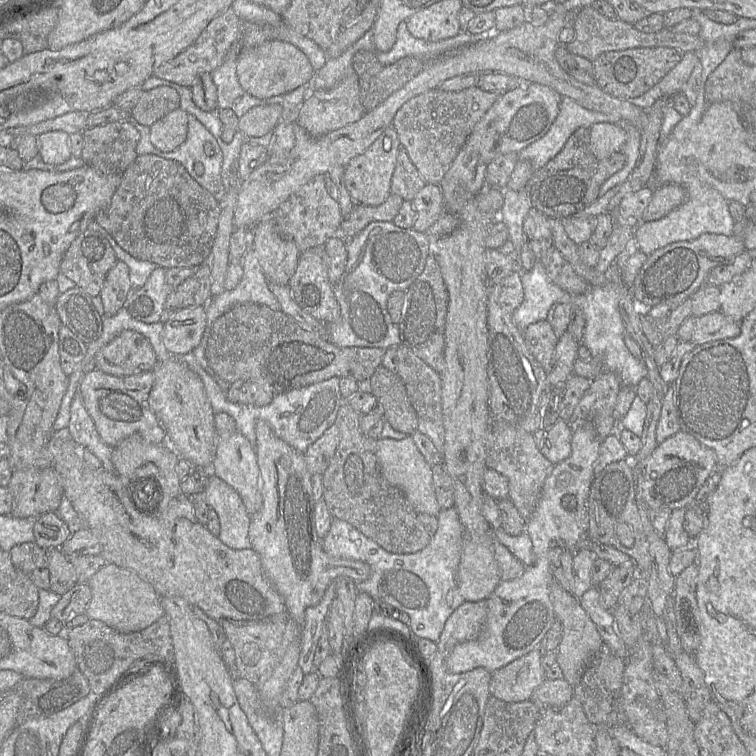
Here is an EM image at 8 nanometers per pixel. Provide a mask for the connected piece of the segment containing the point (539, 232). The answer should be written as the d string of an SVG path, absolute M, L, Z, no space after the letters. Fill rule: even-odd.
M534 207L524 218L523 231L525 241L529 244L537 260L553 246L549 217Z

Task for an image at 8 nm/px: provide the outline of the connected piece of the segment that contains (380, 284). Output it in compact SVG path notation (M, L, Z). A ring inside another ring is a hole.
M393 222L369 223L347 241L347 262L342 279L332 285L339 304L339 319L327 324L327 339L337 347L397 347L401 340L398 324L392 322L387 300L394 291L405 291L425 267L431 240L426 233L401 228Z

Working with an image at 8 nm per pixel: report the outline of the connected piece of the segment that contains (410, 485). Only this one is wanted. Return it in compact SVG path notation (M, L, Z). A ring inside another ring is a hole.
M411 436L401 440L380 438L377 441L377 459L383 477L399 488L415 511L438 516L441 507L437 502L432 483L431 467L421 454Z

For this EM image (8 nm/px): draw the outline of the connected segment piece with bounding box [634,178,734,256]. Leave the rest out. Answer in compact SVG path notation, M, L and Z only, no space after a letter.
M690 178L682 186L686 190L686 200L666 216L654 221L641 222L635 229L636 247L645 255L678 241L688 241L702 234L734 233L734 220L729 212L728 201L714 188L697 178Z

